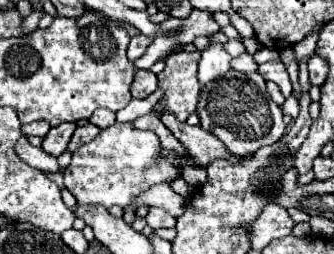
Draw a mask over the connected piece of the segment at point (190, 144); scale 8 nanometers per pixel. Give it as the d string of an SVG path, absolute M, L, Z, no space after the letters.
M160 115L162 123L172 131L172 135L194 155L198 163L204 167L212 163L214 159L226 159L228 163L236 165L240 163L240 157L232 155L216 135L204 131L202 127L190 127L188 123L180 123L178 119L172 119L172 115Z

